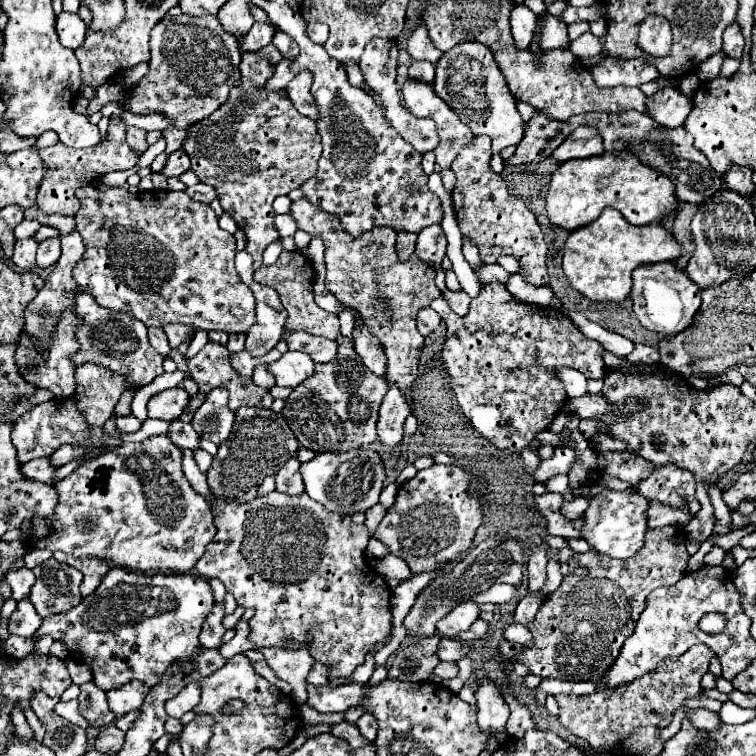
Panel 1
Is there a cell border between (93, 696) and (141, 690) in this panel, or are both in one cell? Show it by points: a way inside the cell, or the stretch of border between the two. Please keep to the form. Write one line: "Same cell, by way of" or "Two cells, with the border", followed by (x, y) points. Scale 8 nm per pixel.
Two cells, with the border (106, 692), (109, 707), (111, 708), (111, 711), (115, 713), (116, 716)

